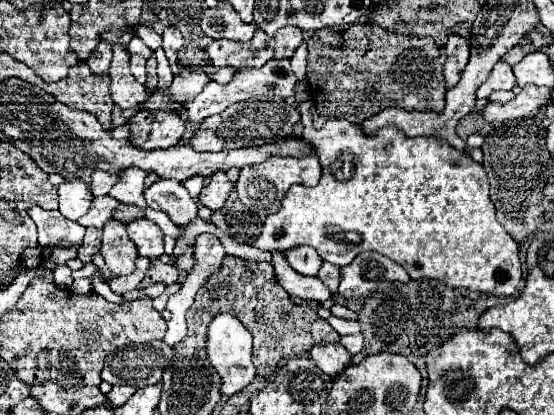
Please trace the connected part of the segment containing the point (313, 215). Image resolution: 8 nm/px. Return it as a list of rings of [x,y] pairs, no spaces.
[[[308,99],[304,101],[300,107],[301,123],[304,127],[304,133],[302,137],[306,141],[310,141],[314,147],[316,147],[316,155],[320,159],[320,165],[322,165],[322,179],[316,187],[306,187],[306,185],[292,185],[282,201],[282,209],[274,215],[268,215],[266,221],[264,221],[264,227],[262,227],[262,233],[260,237],[252,243],[254,247],[258,249],[264,249],[264,251],[272,251],[272,249],[280,249],[280,251],[286,251],[286,249],[292,249],[292,247],[300,247],[300,245],[310,245],[318,251],[318,255],[332,263],[332,265],[338,265],[338,267],[344,267],[348,265],[358,253],[364,253],[364,251],[376,251],[376,253],[382,253],[384,257],[396,261],[398,265],[402,265],[406,269],[406,273],[412,277],[412,279],[436,279],[436,281],[444,281],[444,285],[448,287],[464,287],[464,289],[472,289],[472,291],[482,291],[482,293],[492,293],[496,297],[510,297],[516,293],[518,289],[518,283],[520,283],[520,277],[522,277],[522,267],[520,267],[520,259],[518,259],[518,243],[508,237],[506,229],[498,223],[496,219],[496,209],[494,209],[494,203],[490,201],[488,197],[488,179],[486,179],[486,171],[480,163],[476,163],[474,159],[470,159],[464,151],[458,151],[454,149],[452,145],[448,145],[446,141],[438,141],[434,137],[406,137],[404,133],[400,133],[396,127],[386,127],[386,129],[380,129],[376,135],[368,137],[364,135],[360,129],[356,129],[352,123],[340,123],[340,121],[330,121],[326,123],[320,131],[312,127],[312,115],[316,113],[316,107],[313,100]]]

